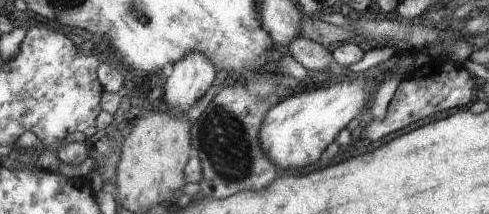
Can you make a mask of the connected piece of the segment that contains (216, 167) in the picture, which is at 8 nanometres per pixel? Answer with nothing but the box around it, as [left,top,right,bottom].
[193,82,280,198]

